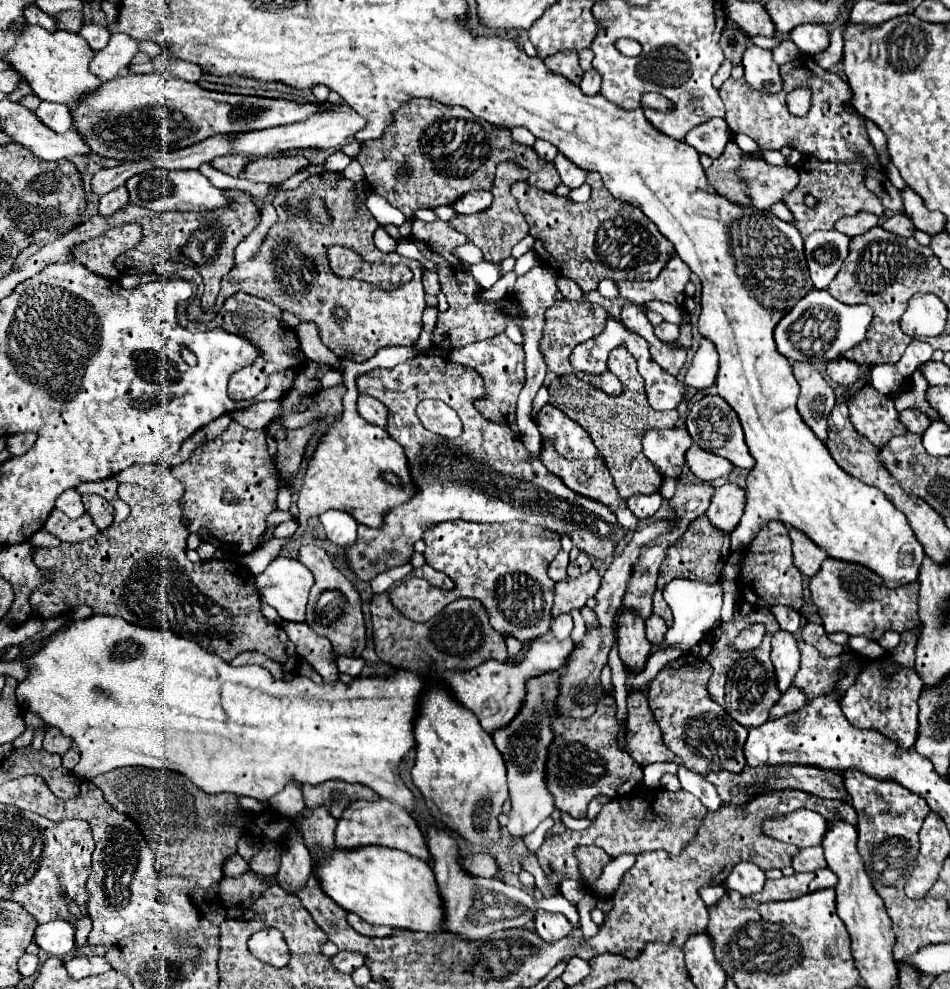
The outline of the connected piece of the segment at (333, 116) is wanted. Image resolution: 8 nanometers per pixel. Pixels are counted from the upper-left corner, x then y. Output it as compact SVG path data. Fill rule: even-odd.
M336 105L332 109L326 109L324 113L314 113L314 117L308 117L308 121L298 121L294 125L280 125L272 129L262 129L262 131L250 131L244 135L238 135L232 141L232 153L242 153L248 157L278 157L280 151L286 149L298 149L298 147L316 147L316 149L330 149L330 147L340 147L346 143L348 137L364 129L366 119L358 115L352 107L348 105Z

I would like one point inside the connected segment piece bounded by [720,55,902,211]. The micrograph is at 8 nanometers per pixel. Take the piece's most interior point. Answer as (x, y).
(829, 132)

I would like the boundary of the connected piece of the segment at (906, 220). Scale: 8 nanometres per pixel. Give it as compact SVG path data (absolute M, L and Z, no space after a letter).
M896 213L894 217L886 219L882 223L882 229L890 231L890 233L896 233L896 235L902 235L902 237L912 237L914 231L916 231L912 219L906 213Z

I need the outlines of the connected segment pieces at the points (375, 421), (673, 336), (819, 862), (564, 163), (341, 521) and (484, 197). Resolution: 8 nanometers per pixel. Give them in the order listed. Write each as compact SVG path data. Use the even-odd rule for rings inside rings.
M360 395L356 401L356 409L360 413L362 419L366 419L372 425L384 427L386 425L386 417L388 417L388 409L374 397L370 395Z
M660 323L658 327L654 327L654 333L656 333L656 337L662 341L662 343L666 343L666 345L670 345L670 347L678 347L678 337L680 337L680 333L678 333L678 325L672 325L672 323Z
M820 845L800 849L792 857L792 869L794 871L816 871L816 869L824 869L824 867L826 867L826 861L824 861L824 851Z
M558 153L558 155L556 155L554 165L556 165L558 173L560 173L562 183L564 183L564 185L568 185L570 189L580 187L580 185L586 181L586 171L584 171L584 169L580 169L578 165L574 165L572 161L568 161L562 153Z
M324 511L320 515L320 523L326 531L326 537L340 545L340 547L348 547L354 543L356 539L356 527L358 523L354 521L354 517L350 517L350 513L344 513L344 511Z
M476 191L476 193L466 193L456 201L456 205L450 205L456 213L480 213L488 209L492 203L492 193L490 191Z

